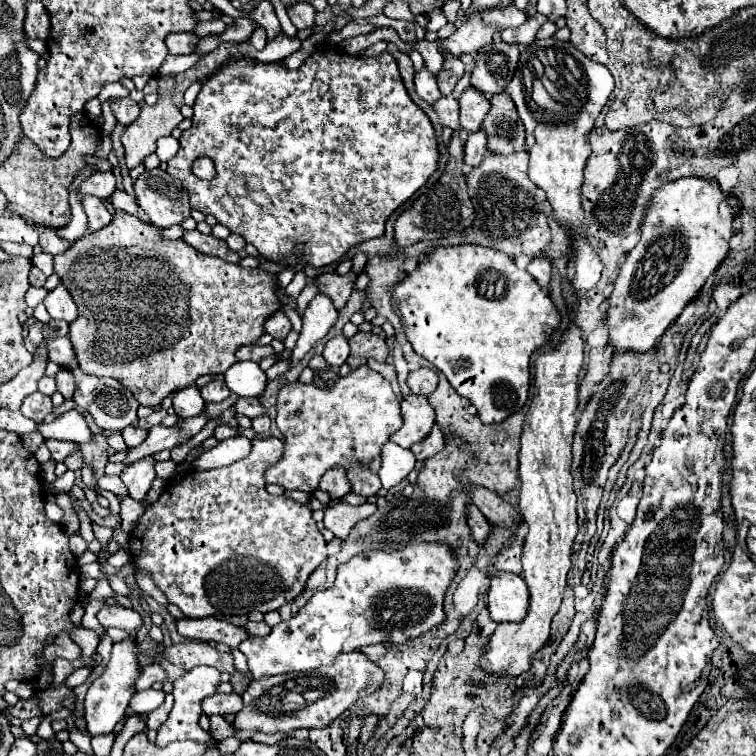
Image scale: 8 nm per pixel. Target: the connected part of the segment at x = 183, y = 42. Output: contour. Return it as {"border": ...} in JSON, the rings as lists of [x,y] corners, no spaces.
{"border":[[[172,33],[166,39],[166,47],[170,55],[186,55],[192,53],[198,45],[198,35],[196,33]]]}

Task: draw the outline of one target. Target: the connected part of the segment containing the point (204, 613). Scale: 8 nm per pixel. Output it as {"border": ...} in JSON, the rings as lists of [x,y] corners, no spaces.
{"border":[[[256,437],[256,439],[252,439],[252,451],[250,451],[248,457],[244,457],[244,459],[228,465],[228,467],[210,469],[210,471],[204,471],[204,473],[186,473],[182,477],[176,477],[174,481],[170,481],[166,485],[160,499],[154,501],[152,505],[148,505],[148,509],[140,515],[140,521],[134,527],[132,537],[130,537],[132,559],[134,559],[138,569],[146,569],[146,571],[150,569],[156,587],[168,597],[168,601],[172,605],[178,605],[186,617],[218,617],[218,615],[230,617],[230,615],[248,615],[250,611],[260,611],[260,613],[276,611],[284,603],[294,601],[304,591],[304,585],[306,585],[306,579],[310,577],[310,573],[328,557],[326,555],[326,541],[324,541],[322,533],[318,531],[318,527],[312,519],[312,509],[308,505],[292,501],[286,495],[276,497],[276,495],[270,495],[266,491],[264,471],[268,471],[268,467],[272,463],[276,463],[276,459],[280,459],[282,453],[284,453],[284,443],[280,439],[276,439],[276,437],[266,437],[266,439]]]}

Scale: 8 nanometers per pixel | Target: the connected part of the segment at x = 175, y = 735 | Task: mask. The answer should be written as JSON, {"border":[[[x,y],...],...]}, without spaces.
{"border":[[[198,666],[192,671],[188,671],[184,677],[174,681],[174,707],[166,719],[166,723],[158,729],[158,737],[156,737],[156,745],[158,747],[166,747],[172,741],[184,741],[184,739],[192,739],[192,741],[200,741],[200,727],[198,727],[198,720],[203,713],[201,702],[202,700],[214,694],[220,685],[220,673],[217,669],[212,669],[208,666]]]}

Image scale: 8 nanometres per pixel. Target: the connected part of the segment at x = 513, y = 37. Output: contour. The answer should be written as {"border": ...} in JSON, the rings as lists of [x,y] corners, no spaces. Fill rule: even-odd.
{"border":[[[540,13],[532,15],[526,19],[524,25],[516,27],[516,29],[506,29],[502,31],[502,41],[506,43],[516,43],[516,45],[530,45],[536,39],[536,33],[540,31],[540,27],[546,23],[548,19]]]}

